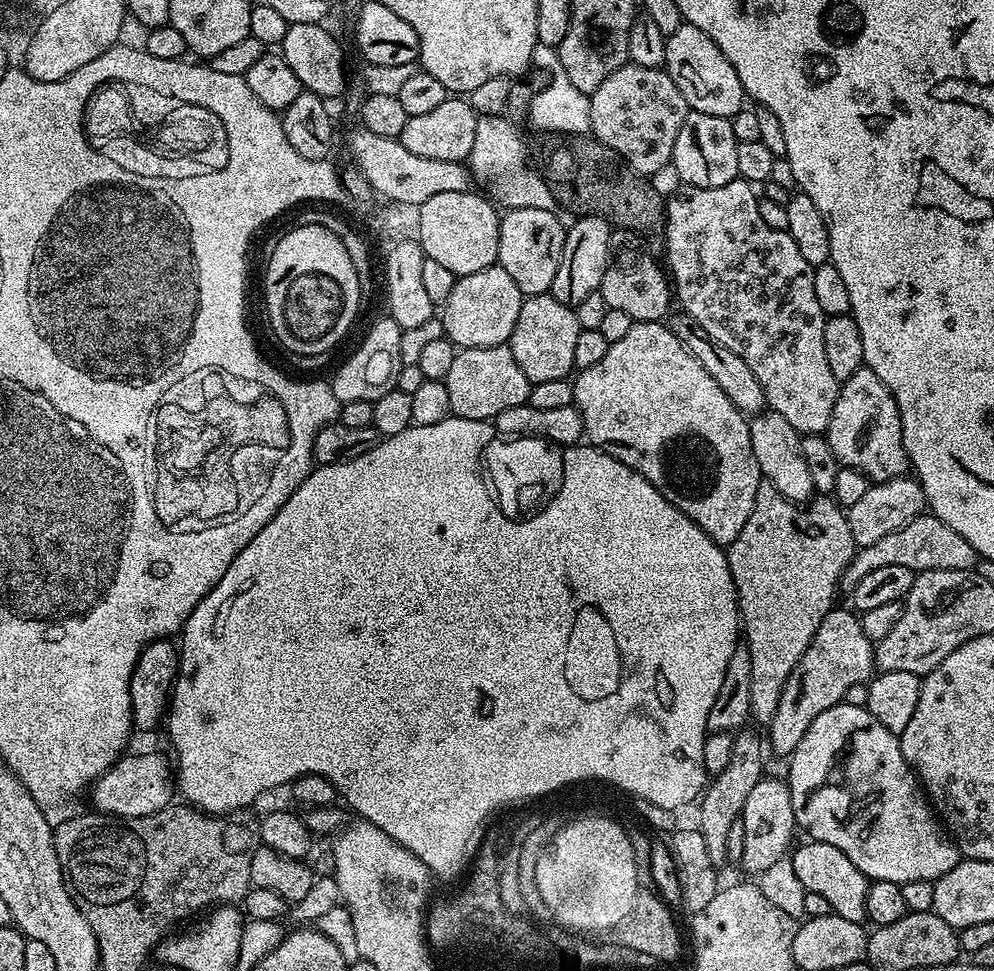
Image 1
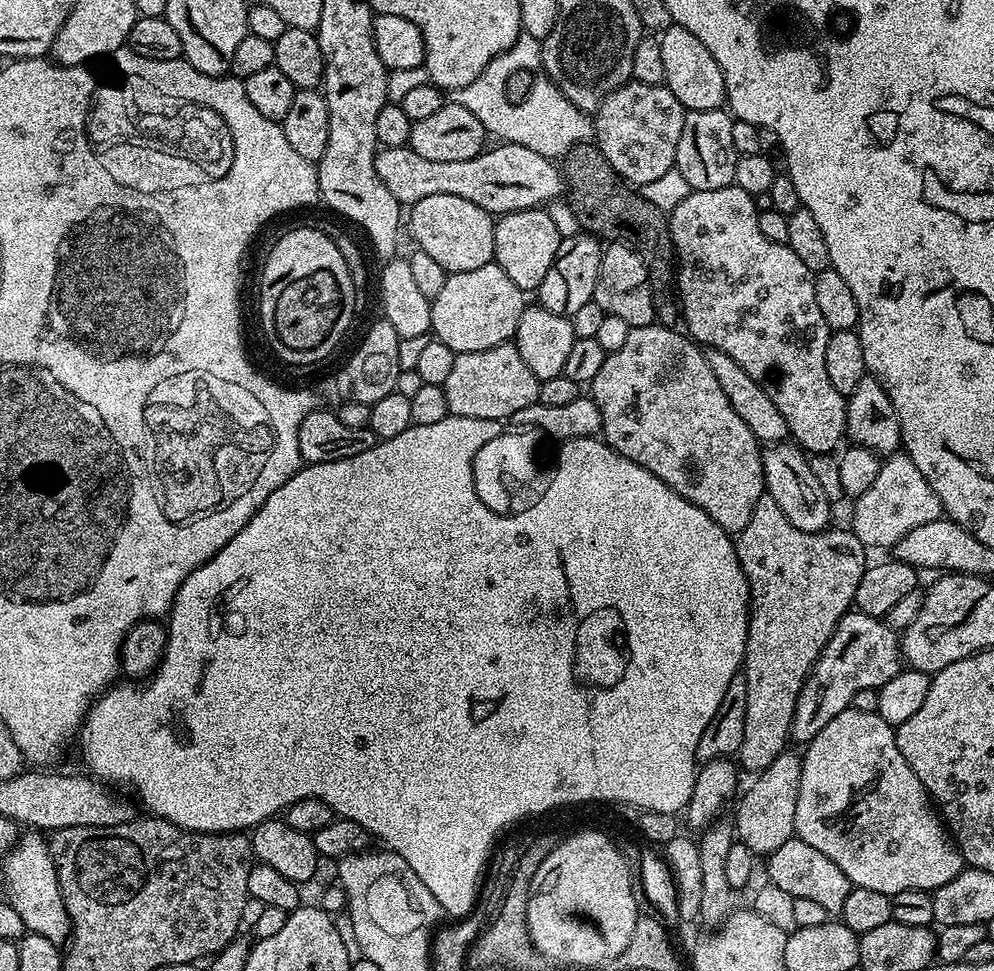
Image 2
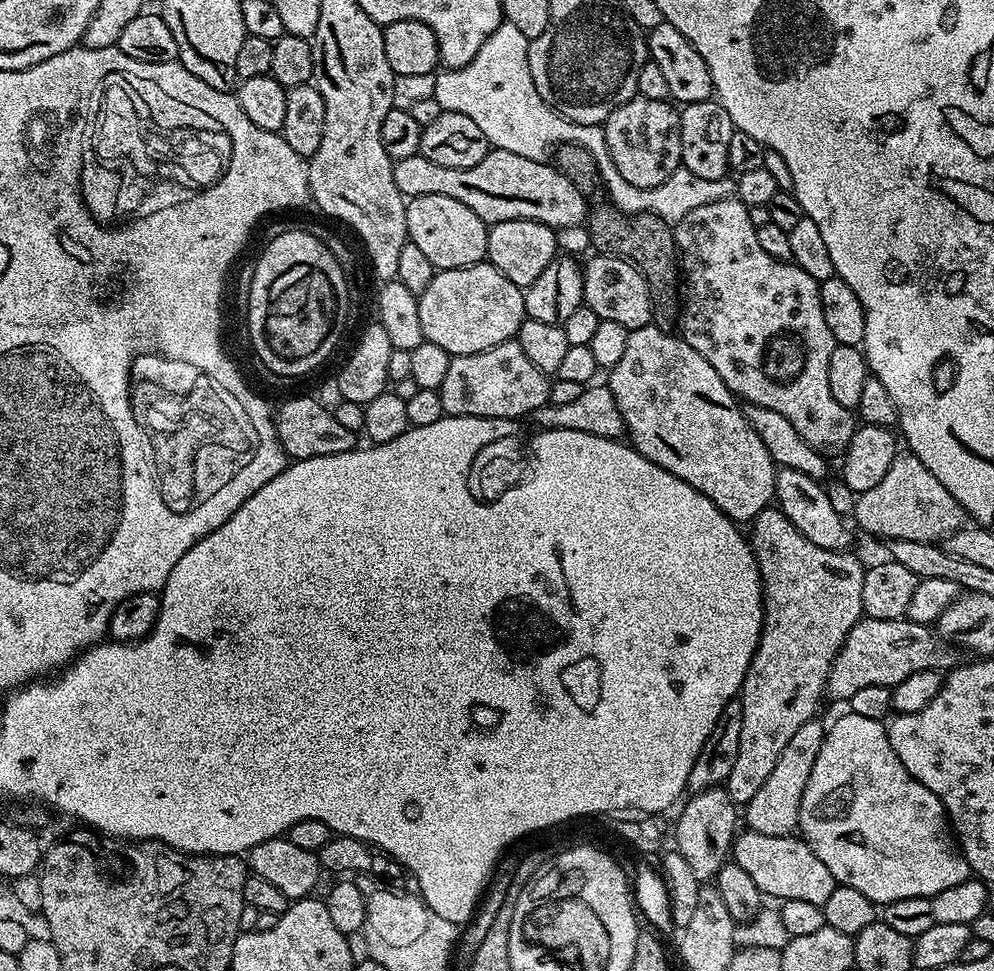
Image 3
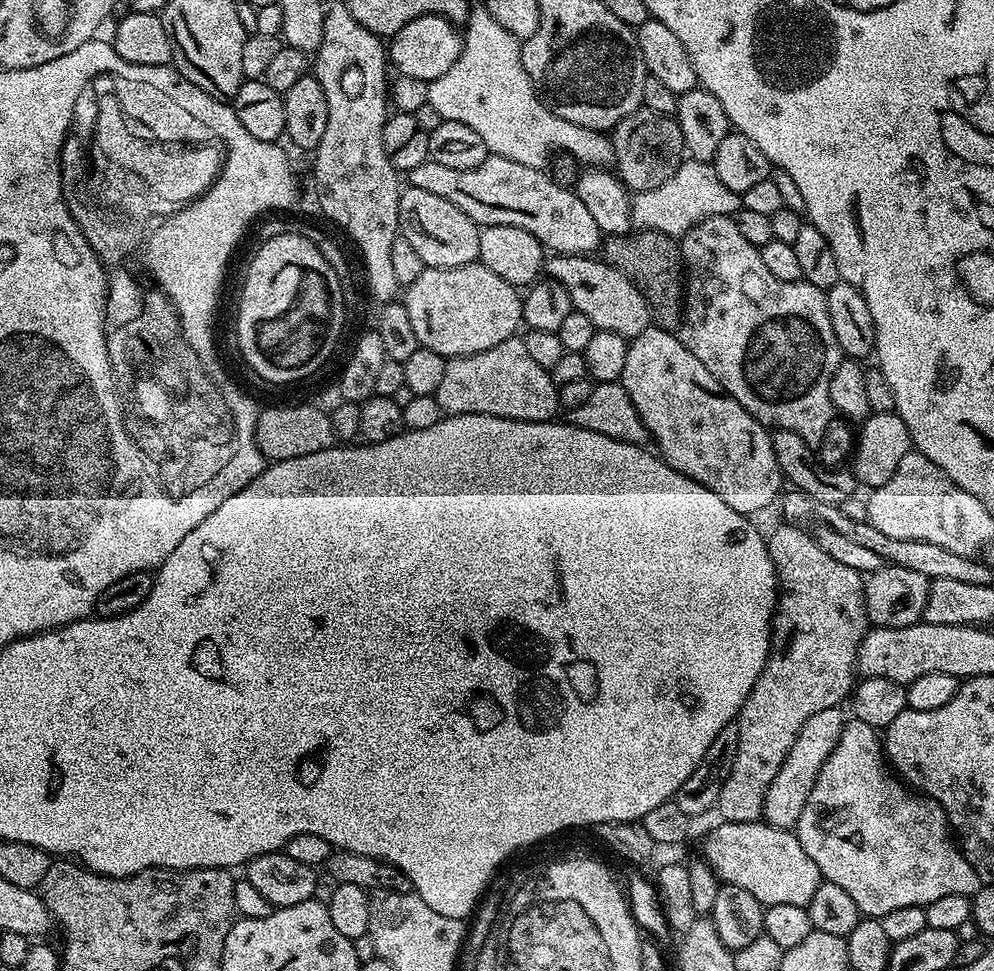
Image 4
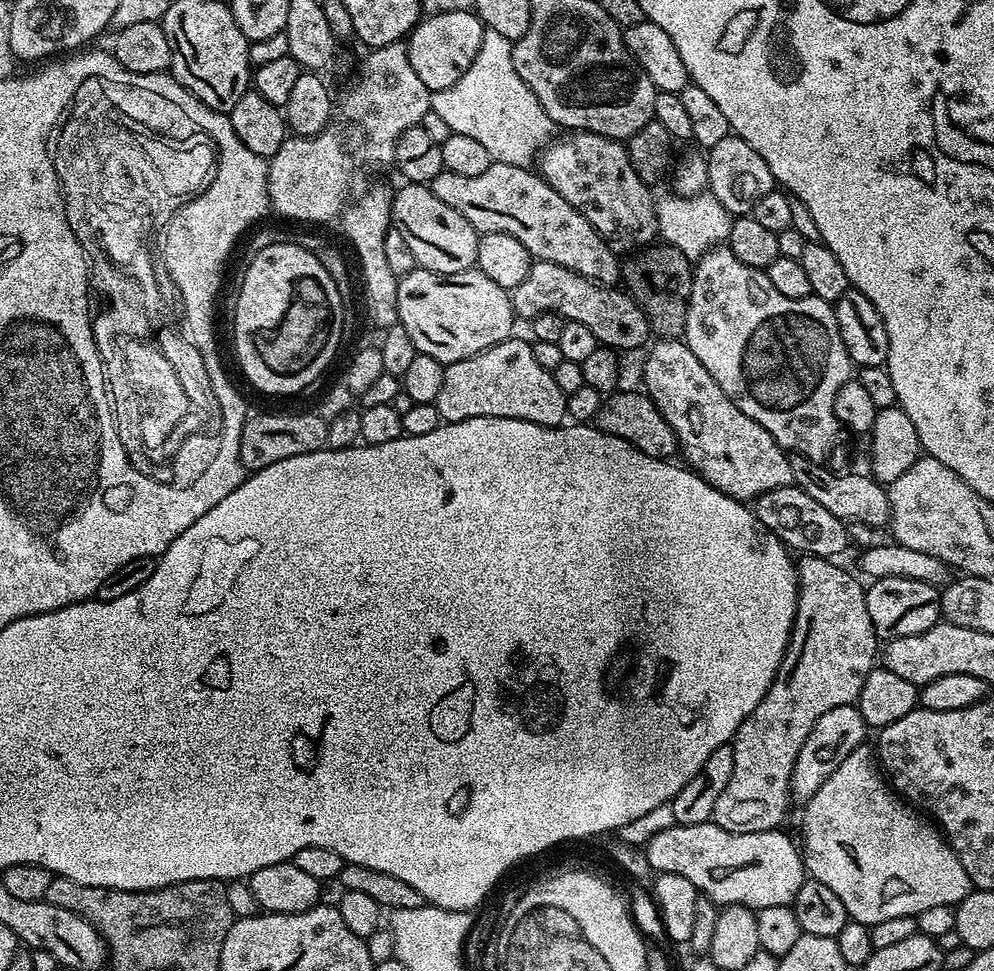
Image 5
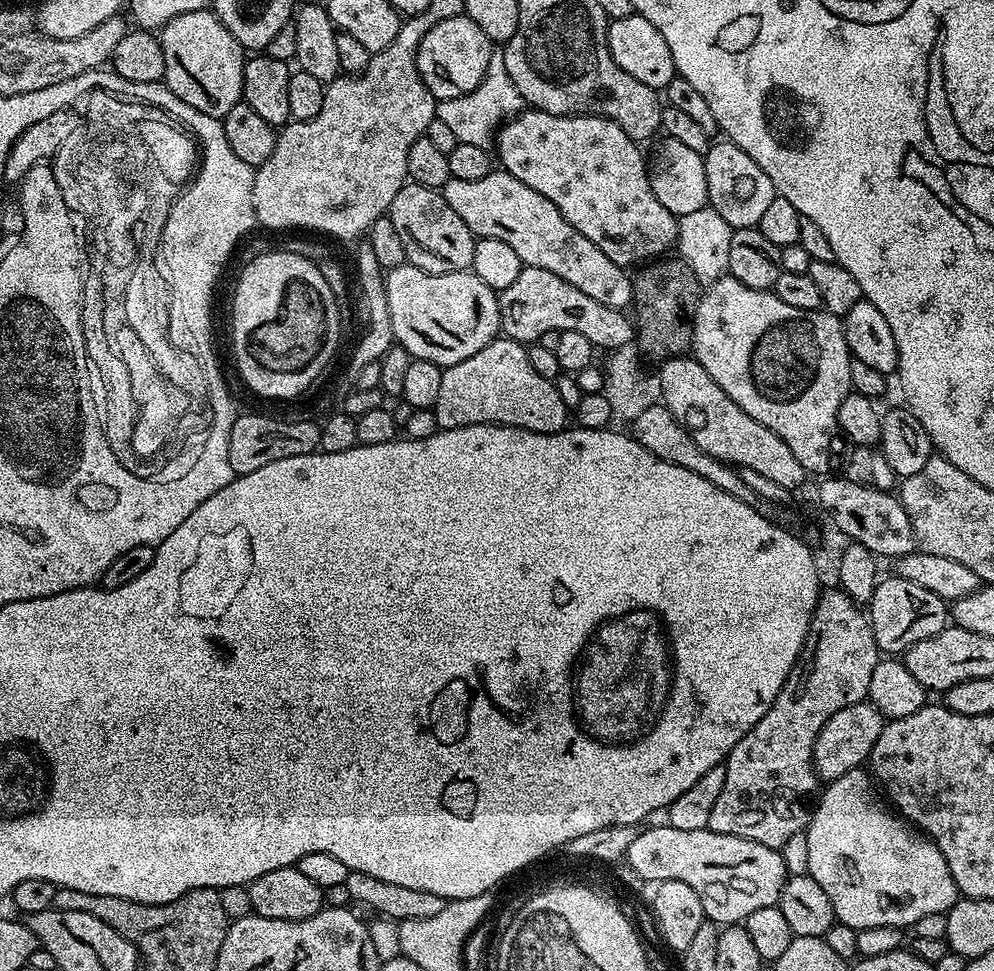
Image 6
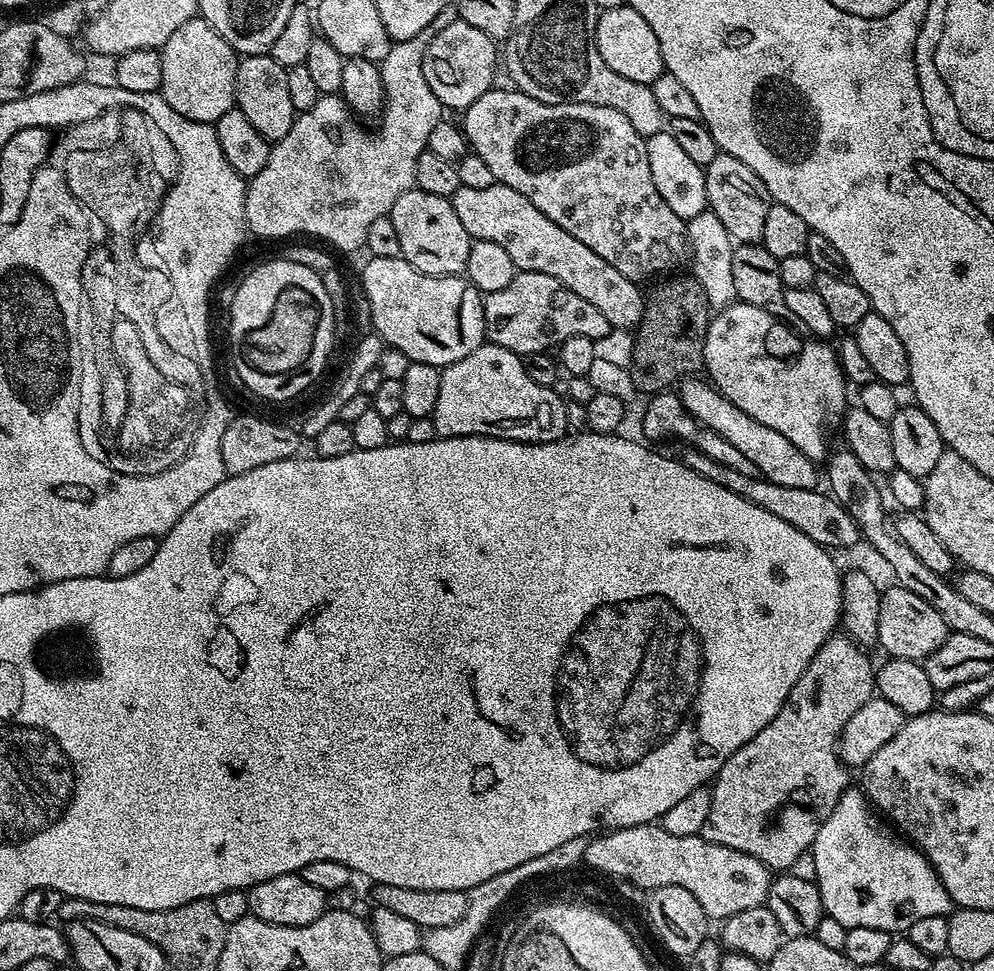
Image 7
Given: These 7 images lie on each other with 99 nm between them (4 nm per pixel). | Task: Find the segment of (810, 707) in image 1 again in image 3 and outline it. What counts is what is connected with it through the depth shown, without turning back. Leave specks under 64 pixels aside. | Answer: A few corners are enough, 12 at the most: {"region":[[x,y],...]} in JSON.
{"region":[[862,618],[828,675],[829,697],[891,689],[957,667],[927,624]]}

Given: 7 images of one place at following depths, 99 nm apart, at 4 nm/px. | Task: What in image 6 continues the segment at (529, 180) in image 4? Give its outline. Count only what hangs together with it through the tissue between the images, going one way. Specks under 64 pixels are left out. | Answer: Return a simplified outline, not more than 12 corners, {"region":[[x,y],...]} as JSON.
{"region":[[509,172],[447,180],[450,210],[602,306],[632,276]]}

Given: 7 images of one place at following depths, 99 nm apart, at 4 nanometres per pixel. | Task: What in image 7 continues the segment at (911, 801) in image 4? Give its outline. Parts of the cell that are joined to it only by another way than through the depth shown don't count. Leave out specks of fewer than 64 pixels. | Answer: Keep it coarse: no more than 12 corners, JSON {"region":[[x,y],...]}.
{"region":[[850,786],[810,849],[824,911],[904,934],[954,905]]}

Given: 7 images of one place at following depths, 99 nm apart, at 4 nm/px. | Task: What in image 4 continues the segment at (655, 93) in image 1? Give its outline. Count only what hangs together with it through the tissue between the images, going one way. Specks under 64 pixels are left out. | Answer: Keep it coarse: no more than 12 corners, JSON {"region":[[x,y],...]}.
{"region":[[643,106],[611,129],[615,175],[632,194],[686,159],[675,115]]}

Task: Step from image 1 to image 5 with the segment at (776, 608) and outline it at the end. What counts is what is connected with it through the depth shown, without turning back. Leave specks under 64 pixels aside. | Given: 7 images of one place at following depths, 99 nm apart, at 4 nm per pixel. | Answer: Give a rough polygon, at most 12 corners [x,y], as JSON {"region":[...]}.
{"region":[[801,555],[786,654],[711,823],[783,825],[814,722],[877,667],[860,585]]}

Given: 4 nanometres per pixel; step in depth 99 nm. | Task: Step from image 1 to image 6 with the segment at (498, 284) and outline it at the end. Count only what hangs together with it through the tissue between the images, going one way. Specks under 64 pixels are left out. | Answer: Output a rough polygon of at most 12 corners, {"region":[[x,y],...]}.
{"region":[[471,270],[384,277],[395,343],[457,364],[500,332]]}

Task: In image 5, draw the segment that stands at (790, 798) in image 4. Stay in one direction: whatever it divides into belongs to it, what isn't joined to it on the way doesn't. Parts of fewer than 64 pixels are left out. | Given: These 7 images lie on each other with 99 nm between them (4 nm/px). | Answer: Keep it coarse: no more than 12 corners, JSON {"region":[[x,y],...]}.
{"region":[[856,704],[814,722],[790,778],[791,799],[814,798],[865,743]]}

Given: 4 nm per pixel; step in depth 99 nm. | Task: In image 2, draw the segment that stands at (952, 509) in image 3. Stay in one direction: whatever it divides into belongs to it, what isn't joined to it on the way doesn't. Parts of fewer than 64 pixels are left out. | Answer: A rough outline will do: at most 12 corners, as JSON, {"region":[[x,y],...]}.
{"region":[[906,454],[881,463],[855,497],[851,532],[895,549],[941,519],[938,494]]}

